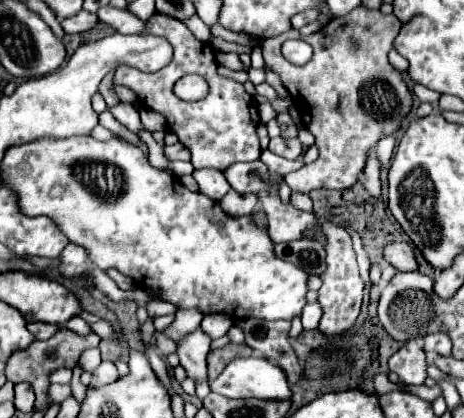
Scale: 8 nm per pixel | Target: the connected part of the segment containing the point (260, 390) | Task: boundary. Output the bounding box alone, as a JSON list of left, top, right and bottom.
[209,358,291,400]

